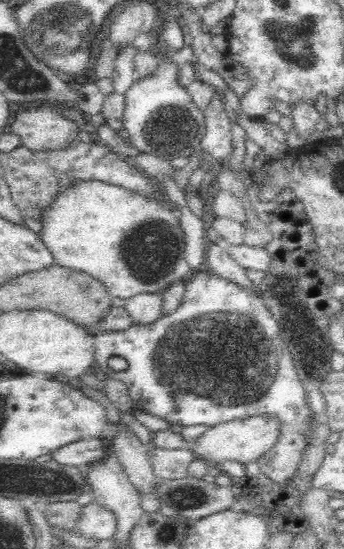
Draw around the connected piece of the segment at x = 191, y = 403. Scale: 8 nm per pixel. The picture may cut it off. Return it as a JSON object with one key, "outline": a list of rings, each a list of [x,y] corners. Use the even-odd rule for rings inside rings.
{"outline":[[[201,268],[185,282],[185,294],[175,312],[160,316],[148,325],[132,324],[125,330],[95,334],[94,360],[98,362],[99,370],[126,384],[135,409],[161,418],[169,425],[203,425],[211,429],[255,414],[279,414],[284,418],[284,434],[269,453],[259,458],[259,465],[261,471],[272,480],[285,482],[295,472],[295,463],[307,444],[309,411],[304,399],[302,378],[281,336],[281,327],[254,292],[239,288],[211,270]],[[113,356],[123,356],[127,360],[127,368],[120,373],[112,370],[109,360]]]}

